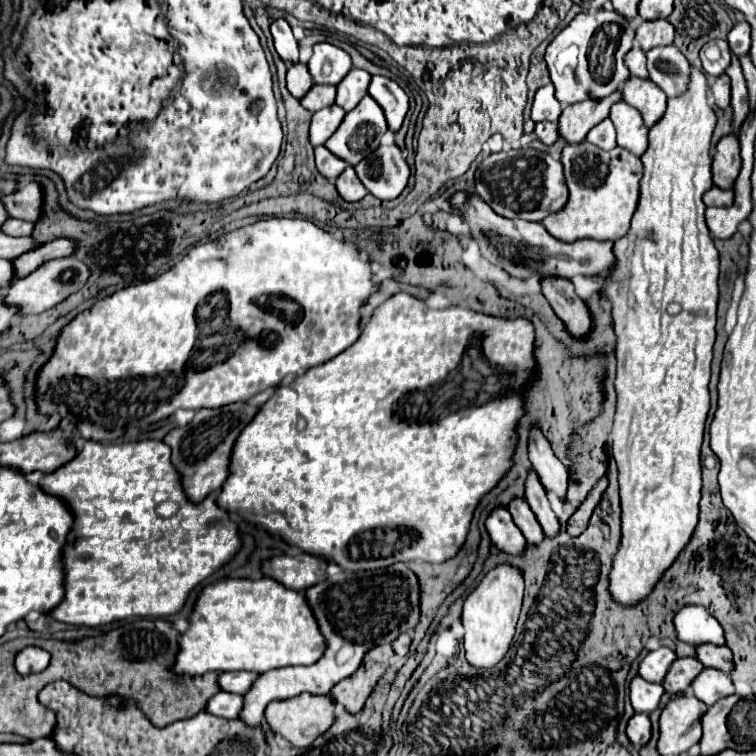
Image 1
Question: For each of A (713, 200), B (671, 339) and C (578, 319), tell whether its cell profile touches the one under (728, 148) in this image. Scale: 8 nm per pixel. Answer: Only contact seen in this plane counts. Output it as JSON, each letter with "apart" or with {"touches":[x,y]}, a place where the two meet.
{"A":{"touches":[722,188]},"B":{"touches":[711,170]},"C":"apart"}

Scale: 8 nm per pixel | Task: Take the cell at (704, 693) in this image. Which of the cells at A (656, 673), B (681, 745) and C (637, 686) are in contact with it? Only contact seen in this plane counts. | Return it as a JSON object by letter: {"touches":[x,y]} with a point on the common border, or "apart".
{"A":"apart","B":{"touches":[701,700]},"C":"apart"}

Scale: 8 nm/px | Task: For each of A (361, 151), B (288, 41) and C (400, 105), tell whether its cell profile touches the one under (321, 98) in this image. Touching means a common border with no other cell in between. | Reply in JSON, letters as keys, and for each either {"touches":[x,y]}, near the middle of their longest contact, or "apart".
{"A":"apart","B":"apart","C":"apart"}

